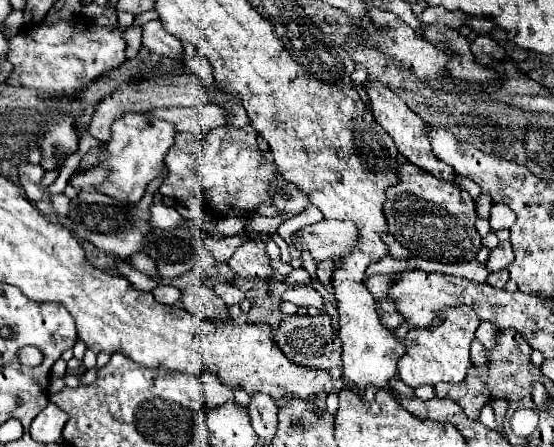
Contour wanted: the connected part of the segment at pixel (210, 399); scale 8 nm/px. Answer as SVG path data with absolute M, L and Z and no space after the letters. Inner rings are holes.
M201 371L197 377L199 377L199 381L201 381L203 389L205 389L205 399L207 399L207 405L209 407L215 407L215 405L233 401L233 391L235 389L231 389L229 385L225 387L225 383L215 373Z

